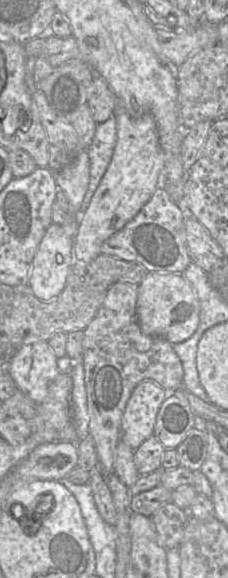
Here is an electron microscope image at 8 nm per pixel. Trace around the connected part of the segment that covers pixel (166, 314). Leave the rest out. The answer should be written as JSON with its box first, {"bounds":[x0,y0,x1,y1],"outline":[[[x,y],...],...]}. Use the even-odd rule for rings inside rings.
{"bounds":[136,272,200,344],"outline":[[[148,272],[138,286],[136,316],[143,334],[176,344],[187,340],[199,325],[200,304],[183,274]]]}

